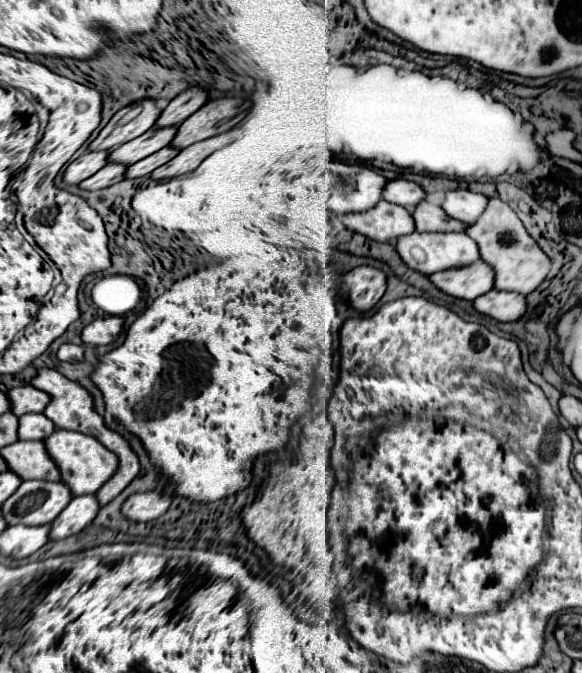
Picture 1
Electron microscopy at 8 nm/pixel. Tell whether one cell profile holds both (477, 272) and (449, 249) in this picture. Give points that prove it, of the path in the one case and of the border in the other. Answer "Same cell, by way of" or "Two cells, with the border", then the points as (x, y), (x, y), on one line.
Two cells, with the border (429, 276), (440, 271), (447, 271), (449, 268), (467, 267), (469, 264), (477, 263), (479, 260), (481, 260)

